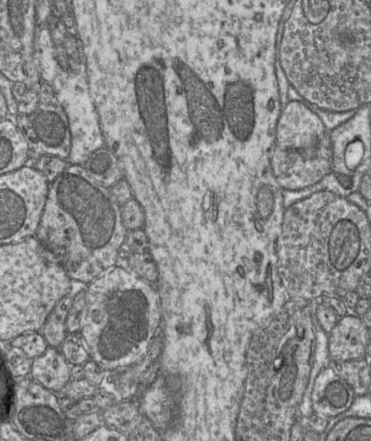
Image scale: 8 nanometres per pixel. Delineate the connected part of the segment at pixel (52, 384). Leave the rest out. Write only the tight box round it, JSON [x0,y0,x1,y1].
[30,345,71,393]

